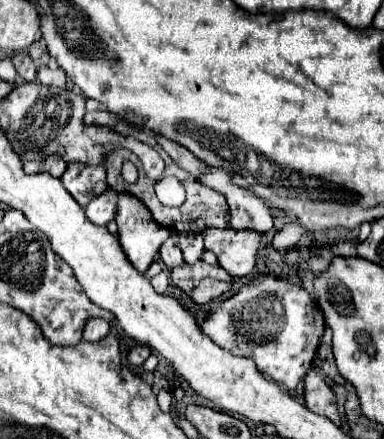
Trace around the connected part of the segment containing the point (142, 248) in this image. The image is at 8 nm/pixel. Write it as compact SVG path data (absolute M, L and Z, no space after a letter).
M119 193L115 219L119 225L117 237L127 259L139 273L145 273L155 261L161 243L173 235L171 229L163 229L151 217L149 209L129 193Z

